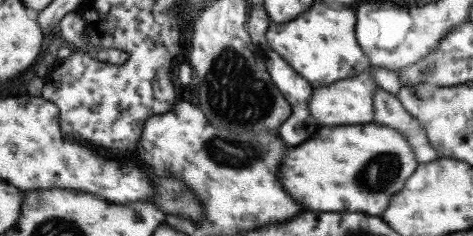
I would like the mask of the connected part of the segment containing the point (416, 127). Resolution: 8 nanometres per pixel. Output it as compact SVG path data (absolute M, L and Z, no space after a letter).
M381 87L373 93L373 124L392 127L410 146L418 164L441 158L431 146L421 125L401 106L396 95L383 91Z

